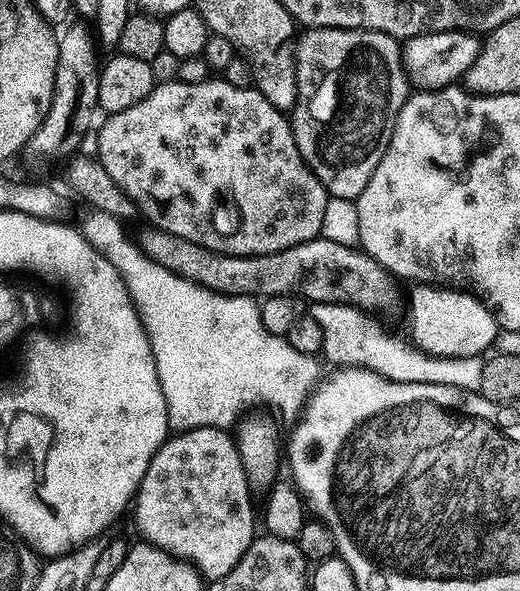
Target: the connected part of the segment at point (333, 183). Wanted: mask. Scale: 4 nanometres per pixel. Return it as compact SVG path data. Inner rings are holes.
M306 29L303 34L303 37L301 34L297 38L296 44L293 46L293 49L295 48L294 78L298 84L298 98L294 104L289 123L294 131L296 147L300 151L300 155L306 160L306 165L318 176L318 181L326 188L326 192L331 198L342 197L344 200L354 201L364 191L368 179L372 179L372 171L376 171L376 163L380 163L380 159L392 139L392 131L396 127L400 107L404 107L407 96L412 89L406 75L406 69L402 66L402 45L393 37L389 37L387 33L377 33L367 29Z

